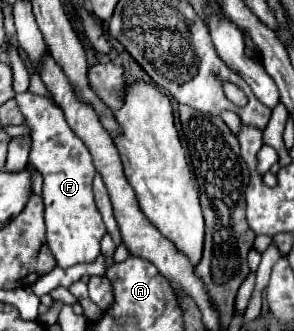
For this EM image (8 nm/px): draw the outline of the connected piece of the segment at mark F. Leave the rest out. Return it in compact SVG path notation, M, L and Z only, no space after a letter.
M32 92L16 94L16 102L26 116L26 124L32 128L30 164L44 176L44 222L48 248L56 256L60 268L74 264L88 264L100 256L100 240L106 234L102 216L94 204L92 178L96 174L88 148L70 130L64 112L48 98Z

